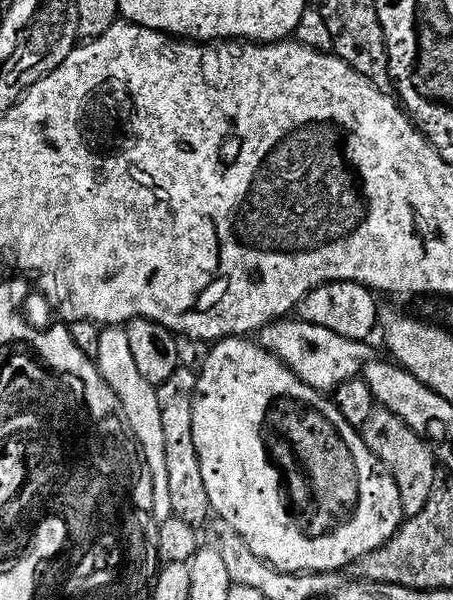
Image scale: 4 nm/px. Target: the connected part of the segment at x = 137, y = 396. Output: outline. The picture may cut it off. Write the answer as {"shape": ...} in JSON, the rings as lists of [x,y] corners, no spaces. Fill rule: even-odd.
{"shape":[[[103,326],[101,341],[97,348],[97,356],[93,359],[98,366],[105,384],[117,392],[121,404],[125,408],[125,416],[131,425],[131,431],[139,439],[140,447],[144,451],[163,449],[163,429],[161,428],[161,404],[156,386],[149,384],[145,376],[141,376],[137,364],[133,360],[133,352],[129,348],[129,336],[123,326]]]}

